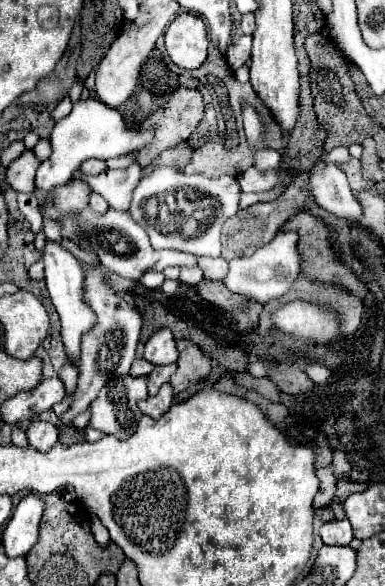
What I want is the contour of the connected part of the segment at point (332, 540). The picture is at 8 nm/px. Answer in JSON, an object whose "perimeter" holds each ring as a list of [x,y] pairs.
{"perimeter":[[[344,518],[344,520],[324,522],[320,528],[320,538],[324,544],[330,544],[330,546],[348,546],[354,536],[350,530],[350,522],[346,522]]]}

